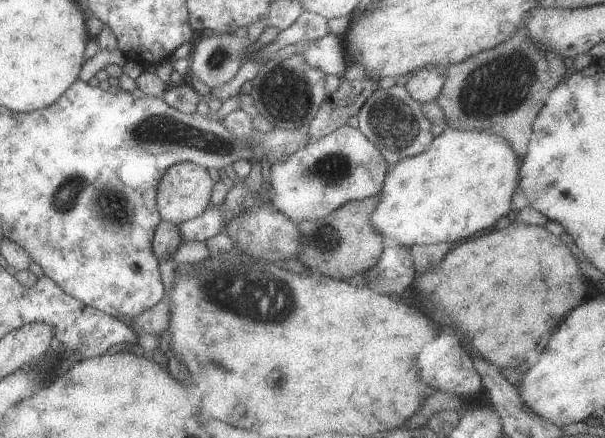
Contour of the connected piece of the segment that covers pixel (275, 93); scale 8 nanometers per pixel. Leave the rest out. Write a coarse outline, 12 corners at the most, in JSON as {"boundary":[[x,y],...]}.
{"boundary":[[302,52],[266,62],[251,95],[275,127],[310,127],[329,99]]}

